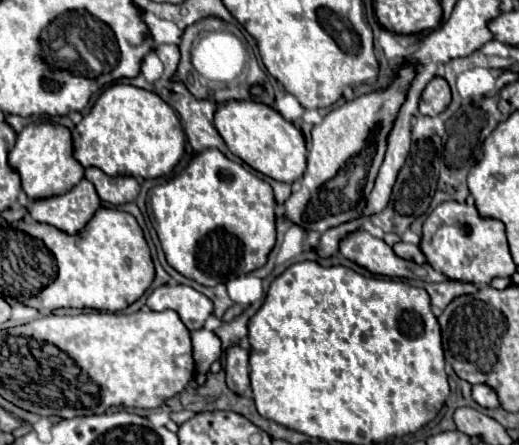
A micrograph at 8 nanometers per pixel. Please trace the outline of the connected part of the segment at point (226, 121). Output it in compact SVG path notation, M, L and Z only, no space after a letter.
M229 100L219 104L213 120L219 136L225 140L227 148L239 156L253 170L279 180L279 182L295 182L305 172L305 138L301 130L293 126L293 122L285 120L277 110L267 104L251 102L251 100Z

